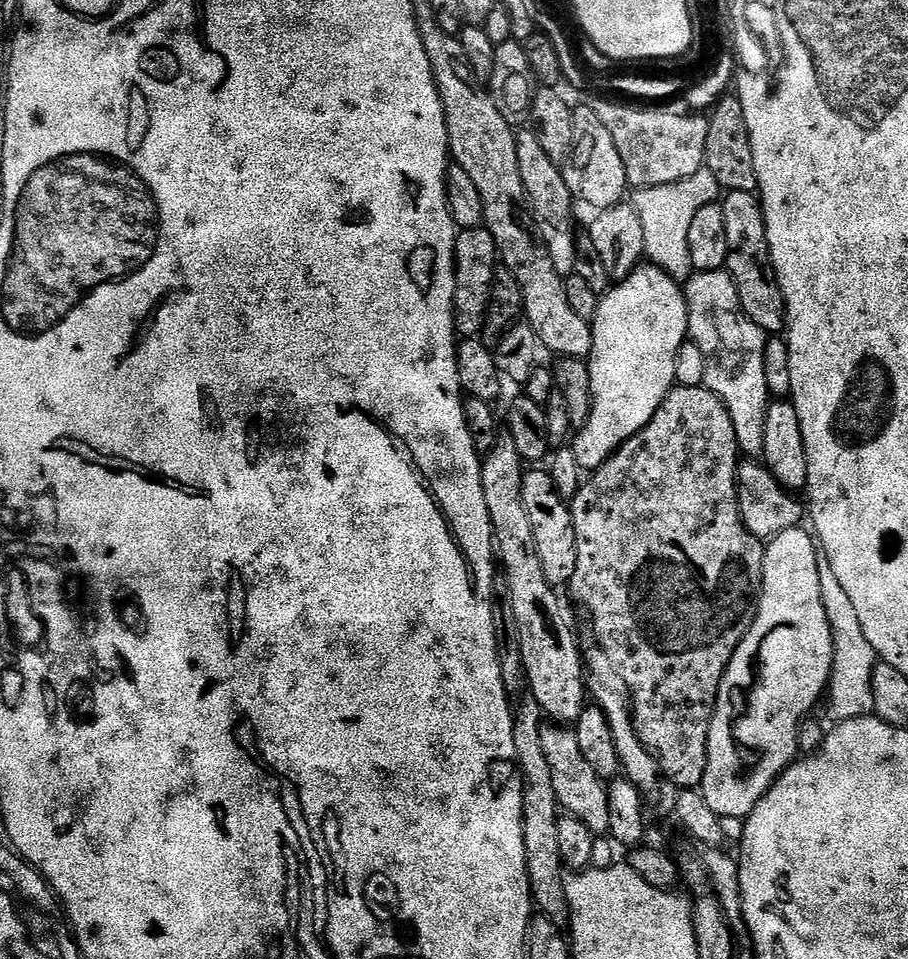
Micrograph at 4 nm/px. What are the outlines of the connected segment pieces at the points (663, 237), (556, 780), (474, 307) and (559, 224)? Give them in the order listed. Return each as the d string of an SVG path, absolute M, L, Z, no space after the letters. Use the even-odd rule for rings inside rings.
M706 166L698 174L690 174L690 178L635 189L634 203L638 218L642 218L645 257L674 279L687 281L694 271L690 262L690 225L694 223L694 217L698 215L698 210L702 210L702 206L717 203L721 192L720 184Z
M548 722L540 729L542 734L542 751L546 754L546 763L550 766L554 792L558 794L561 807L569 814L579 818L594 834L604 834L610 830L610 808L607 785L586 762L586 757L578 747L578 738L571 727L559 722Z
M486 227L461 228L456 234L456 289L452 310L456 313L456 331L461 337L476 338L484 332L484 323L492 307L492 287L496 281L498 253L494 234Z
M528 126L516 132L516 145L518 146L518 170L522 173L522 186L526 186L528 201L532 207L532 223L540 237L540 243L550 254L550 262L554 262L554 270L558 270L560 276L571 276L577 271L576 266L576 208L570 186L566 184L566 178L561 165L556 164L542 148L542 142L538 140L538 134Z

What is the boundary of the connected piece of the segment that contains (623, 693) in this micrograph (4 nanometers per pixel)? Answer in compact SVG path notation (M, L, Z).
M596 650L593 651L593 656L590 655L586 660L586 668L590 673L590 696L594 699L595 707L601 708L602 711L606 714L606 718L610 722L610 730L614 730L614 746L618 750L618 758L620 759L620 768L622 769L623 775L628 779L630 783L633 784L636 788L639 788L641 793L649 794L656 787L659 786L660 780L662 784L662 773L658 762L656 761L649 752L644 748L643 742L639 738L639 734L636 730L636 725L632 722L632 707L631 700L628 697L628 687L626 682L622 682L622 678L616 673L616 667L613 664L609 663L605 659L602 652Z

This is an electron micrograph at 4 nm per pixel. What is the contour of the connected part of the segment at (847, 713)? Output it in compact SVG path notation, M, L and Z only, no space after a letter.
M818 555L818 578L822 582L822 602L826 606L826 618L830 622L830 630L834 638L834 666L832 677L828 683L826 704L828 700L828 716L833 725L846 722L850 718L862 718L874 713L874 666L878 657L874 646L866 639L862 631L862 622L854 610L854 602L850 602L850 594L838 582L834 570L830 570L830 562L824 555Z

